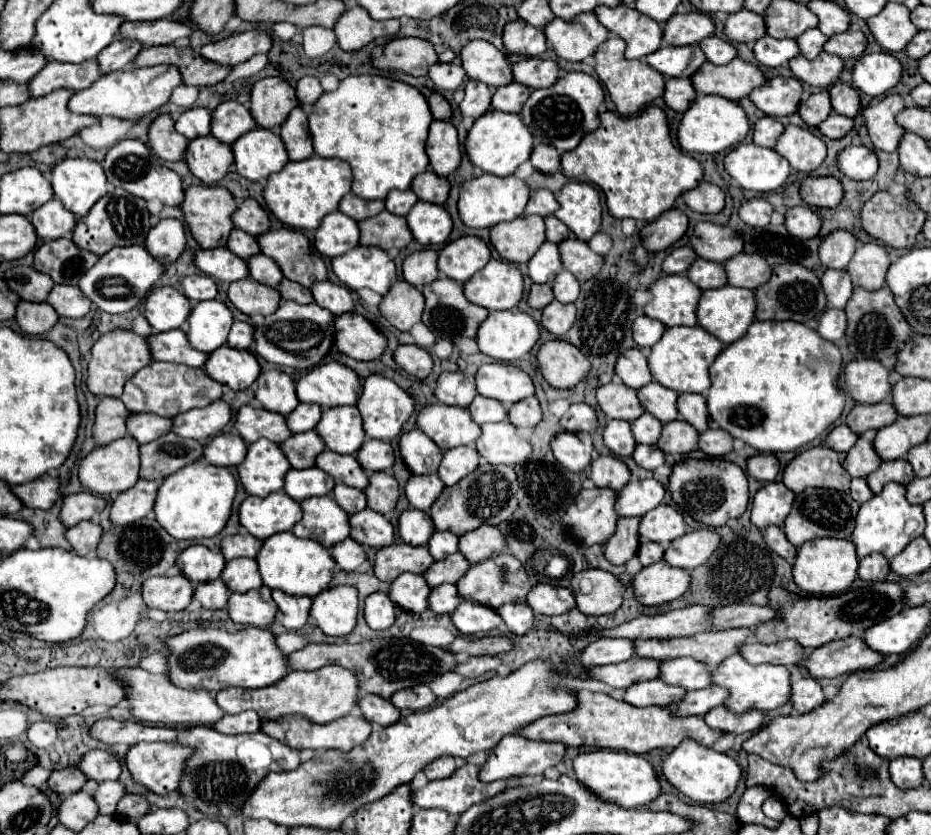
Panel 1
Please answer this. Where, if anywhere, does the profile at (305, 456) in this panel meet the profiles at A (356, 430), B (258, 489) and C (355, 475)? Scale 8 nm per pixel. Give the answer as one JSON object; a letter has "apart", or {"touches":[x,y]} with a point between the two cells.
{"A":{"touches":[321,438]},"B":{"touches":[285,455]},"C":{"touches":[318,455]}}

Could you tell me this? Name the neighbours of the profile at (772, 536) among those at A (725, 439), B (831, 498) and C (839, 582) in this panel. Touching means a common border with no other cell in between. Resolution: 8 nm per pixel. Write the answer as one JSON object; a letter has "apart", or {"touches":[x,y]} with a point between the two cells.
{"A":"apart","B":{"touches":[787,538]},"C":{"touches":[796,555]}}

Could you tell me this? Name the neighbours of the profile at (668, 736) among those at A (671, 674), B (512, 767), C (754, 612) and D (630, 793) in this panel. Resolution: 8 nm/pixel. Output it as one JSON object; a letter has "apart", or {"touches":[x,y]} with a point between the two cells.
{"A":"apart","B":{"touches":[541,740]},"C":"apart","D":{"touches":[621,751]}}

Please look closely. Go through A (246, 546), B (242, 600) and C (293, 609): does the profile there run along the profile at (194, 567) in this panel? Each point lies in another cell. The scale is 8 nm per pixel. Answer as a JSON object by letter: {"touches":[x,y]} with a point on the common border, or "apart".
{"A":{"touches":[222,555]},"B":"apart","C":"apart"}

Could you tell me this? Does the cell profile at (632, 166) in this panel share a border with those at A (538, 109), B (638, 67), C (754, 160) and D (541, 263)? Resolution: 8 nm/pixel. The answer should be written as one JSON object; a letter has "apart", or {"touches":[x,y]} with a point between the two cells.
{"A":{"touches":[586,135]},"B":{"touches":[634,113]},"C":"apart","D":"apart"}

